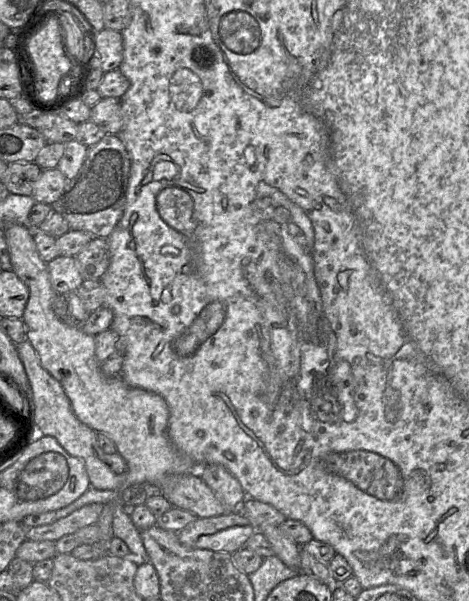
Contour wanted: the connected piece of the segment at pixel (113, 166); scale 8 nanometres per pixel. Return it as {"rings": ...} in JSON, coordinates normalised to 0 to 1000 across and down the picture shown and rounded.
{"rings":[[[226,223],[209,238],[188,243],[166,290],[156,298],[143,298],[134,321],[109,344],[136,361],[149,383],[183,384],[200,394],[230,396],[264,354],[277,283],[277,258],[256,223]]]}

